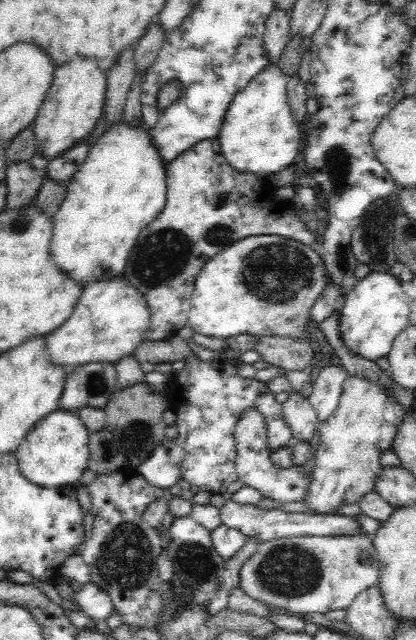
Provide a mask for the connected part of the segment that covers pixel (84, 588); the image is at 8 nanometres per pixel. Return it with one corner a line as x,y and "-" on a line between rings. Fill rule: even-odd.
91,580
84,583
76,592
76,599
78,599
79,606
83,608
83,613
93,621
106,620
111,612
116,611
113,600
107,591
101,589

